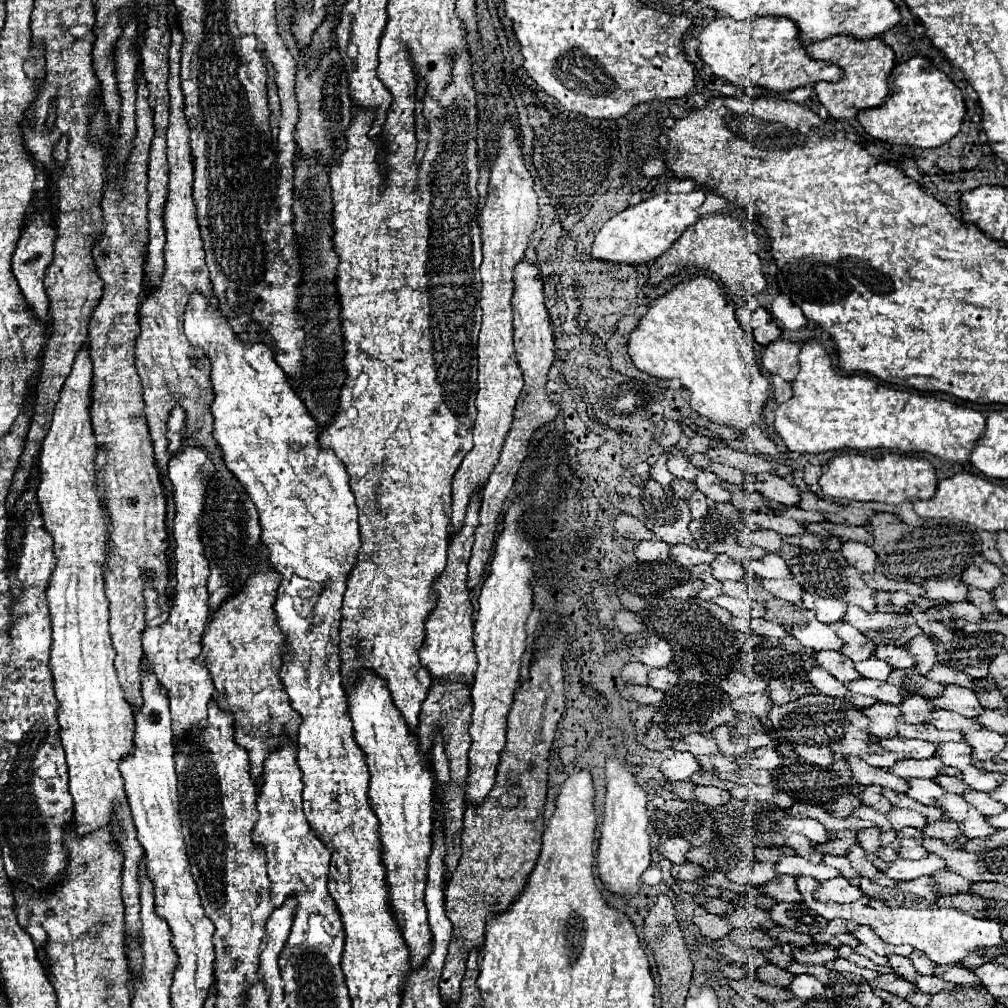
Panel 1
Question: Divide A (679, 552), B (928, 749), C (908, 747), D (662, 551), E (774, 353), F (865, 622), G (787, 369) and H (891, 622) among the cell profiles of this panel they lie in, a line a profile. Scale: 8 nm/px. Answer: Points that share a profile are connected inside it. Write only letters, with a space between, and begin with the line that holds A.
A
B C
D
E G
F H

